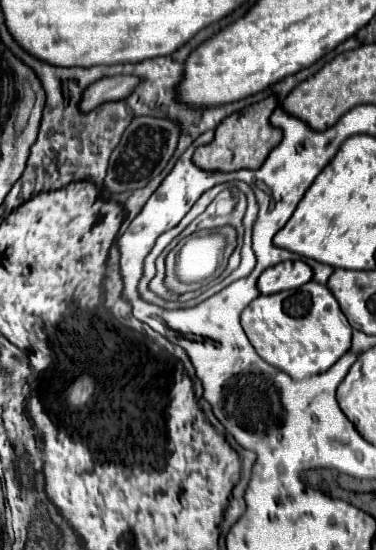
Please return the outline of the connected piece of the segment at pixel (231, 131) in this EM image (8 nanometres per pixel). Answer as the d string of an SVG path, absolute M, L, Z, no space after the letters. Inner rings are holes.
M266 97L264 101L250 105L238 113L232 113L216 127L214 141L202 145L194 151L192 163L206 171L238 171L238 169L260 169L270 151L280 143L282 131L270 125L270 113L276 109L276 97Z

